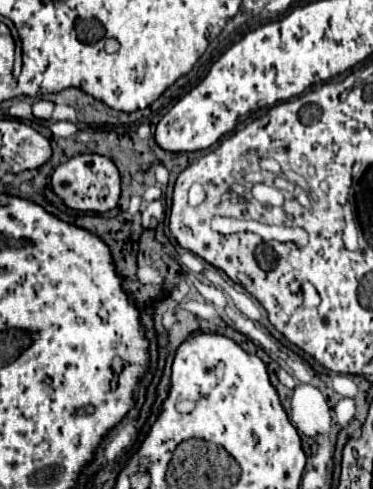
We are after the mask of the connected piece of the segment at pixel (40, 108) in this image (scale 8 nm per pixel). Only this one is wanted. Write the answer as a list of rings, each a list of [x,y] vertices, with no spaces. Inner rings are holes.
[[[46,99],[36,101],[32,105],[32,113],[34,113],[36,119],[46,119],[48,121],[52,117],[52,111],[54,111],[54,103],[52,101],[46,101]]]

